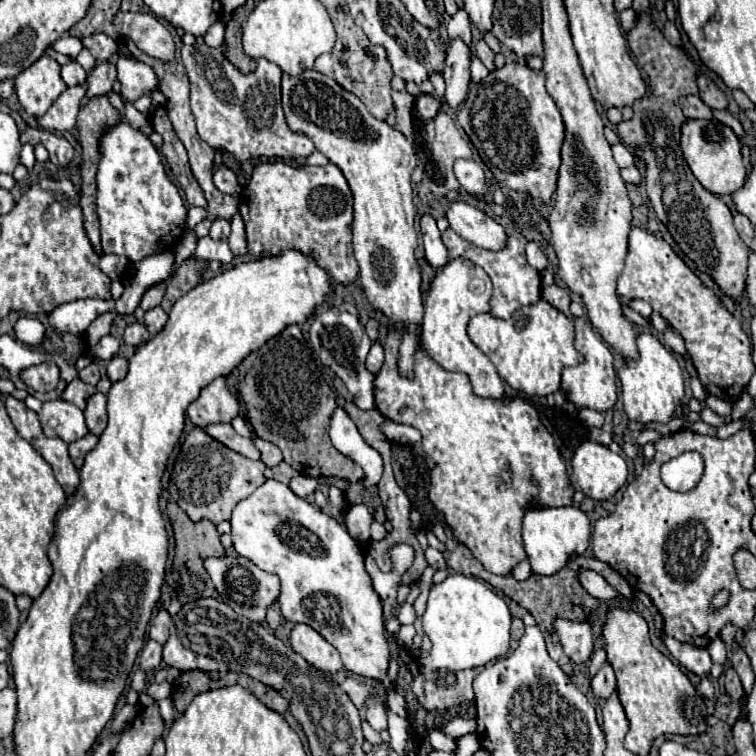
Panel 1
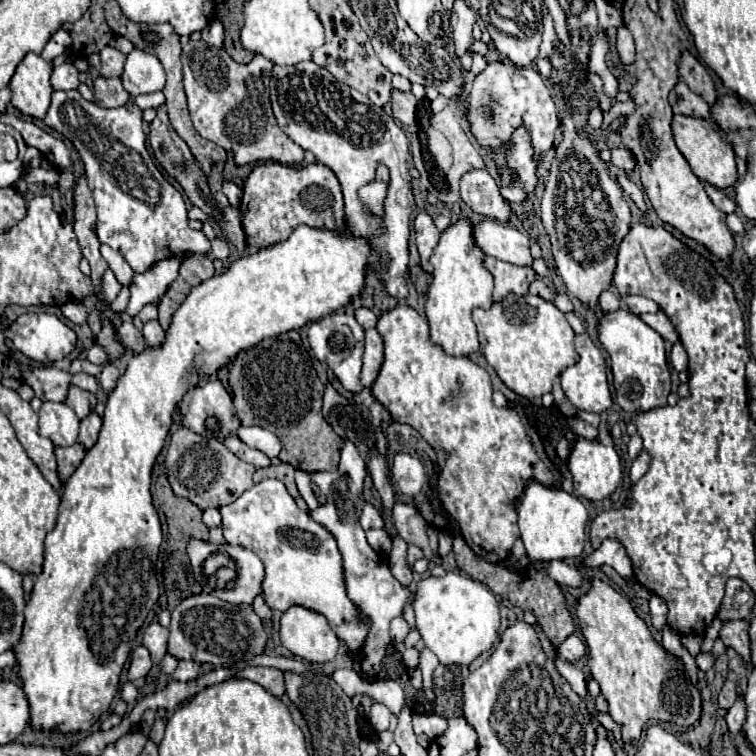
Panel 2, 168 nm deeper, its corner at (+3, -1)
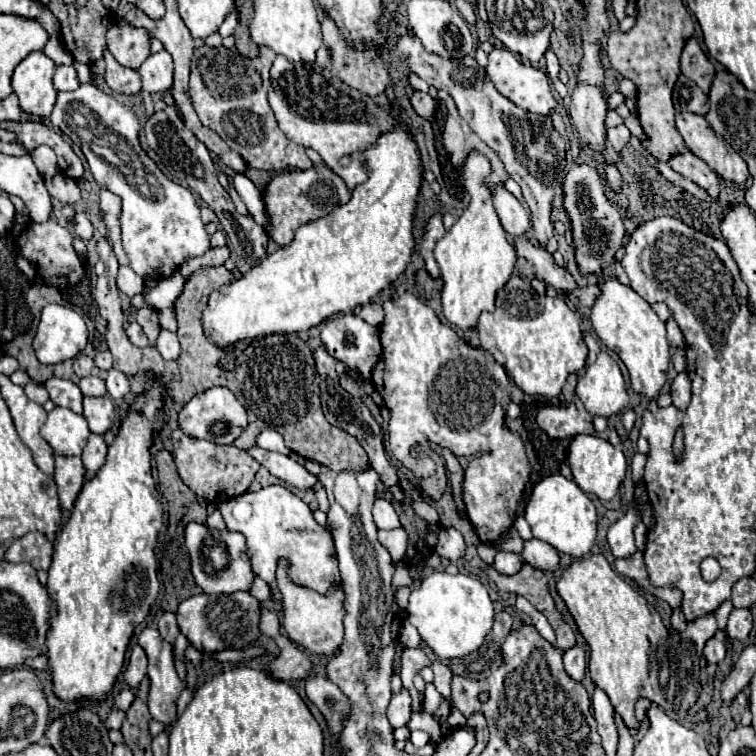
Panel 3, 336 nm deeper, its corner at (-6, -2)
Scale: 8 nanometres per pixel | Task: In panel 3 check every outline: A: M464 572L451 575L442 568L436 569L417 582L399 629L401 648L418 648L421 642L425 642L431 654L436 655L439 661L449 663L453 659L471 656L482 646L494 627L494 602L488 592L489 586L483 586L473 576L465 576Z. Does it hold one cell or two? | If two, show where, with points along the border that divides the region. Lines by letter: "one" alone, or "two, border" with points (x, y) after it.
A: two, border (404, 621), (408, 621), (418, 631), (422, 641)

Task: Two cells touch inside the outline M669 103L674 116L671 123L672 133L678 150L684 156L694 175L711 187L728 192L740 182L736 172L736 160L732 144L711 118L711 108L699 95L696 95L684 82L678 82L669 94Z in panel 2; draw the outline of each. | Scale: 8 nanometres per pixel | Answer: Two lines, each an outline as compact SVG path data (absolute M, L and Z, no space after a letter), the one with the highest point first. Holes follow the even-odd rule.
M678 82L669 94L669 103L674 114L697 117L700 119L711 118L711 108L699 95L696 95L684 82Z
M674 114L671 123L672 133L678 150L684 156L694 175L711 187L728 192L740 182L736 172L736 160L732 144L720 130L720 126L712 118L700 119L686 115Z

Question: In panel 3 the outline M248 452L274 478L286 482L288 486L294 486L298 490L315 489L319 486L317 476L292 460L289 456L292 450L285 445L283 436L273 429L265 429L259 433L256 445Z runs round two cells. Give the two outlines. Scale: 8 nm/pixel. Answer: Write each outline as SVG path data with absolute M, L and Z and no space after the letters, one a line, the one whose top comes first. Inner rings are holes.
M265 429L259 433L256 445L263 448L263 450L275 451L280 454L290 455L292 453L292 450L289 450L285 445L283 436L273 429Z
M257 445L250 448L248 452L274 478L286 482L288 486L294 486L298 490L315 489L319 486L317 476L310 474L305 466L301 466L301 464L292 460L289 455L263 450Z

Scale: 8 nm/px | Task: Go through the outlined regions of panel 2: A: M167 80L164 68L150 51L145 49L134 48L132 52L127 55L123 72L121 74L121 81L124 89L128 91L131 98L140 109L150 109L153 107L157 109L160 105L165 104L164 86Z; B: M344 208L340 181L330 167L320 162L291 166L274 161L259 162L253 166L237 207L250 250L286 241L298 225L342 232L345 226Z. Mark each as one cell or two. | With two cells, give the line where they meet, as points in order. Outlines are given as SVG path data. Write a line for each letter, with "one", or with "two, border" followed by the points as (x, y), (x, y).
A: two, border (162, 90), (138, 94), (134, 98)
B: one

